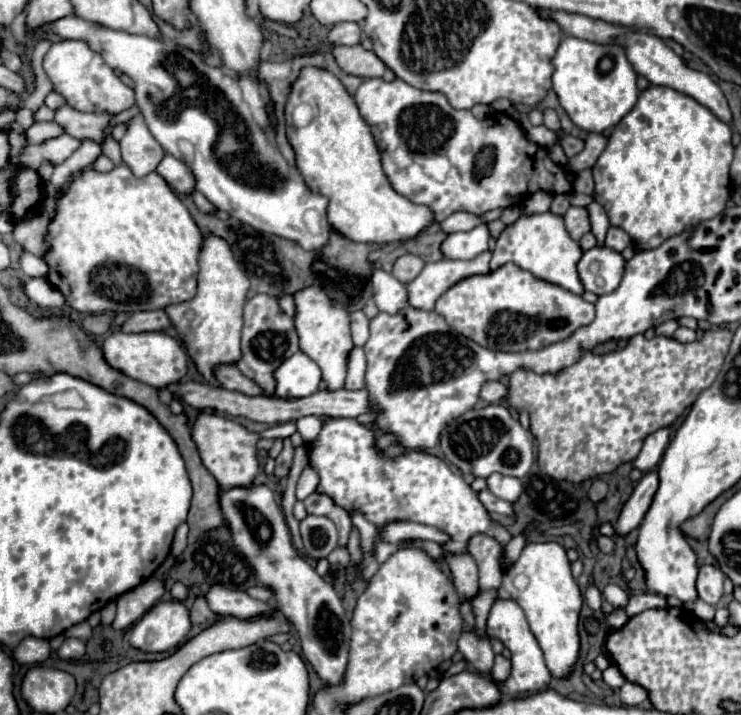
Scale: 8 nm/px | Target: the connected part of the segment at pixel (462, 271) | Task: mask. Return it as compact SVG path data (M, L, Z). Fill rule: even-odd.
M490 252L478 254L474 260L438 260L428 262L424 270L408 284L408 302L418 310L434 310L436 300L460 280L490 272Z

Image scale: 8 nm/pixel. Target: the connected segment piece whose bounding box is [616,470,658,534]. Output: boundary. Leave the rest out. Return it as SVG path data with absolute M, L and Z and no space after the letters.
M646 472L642 476L642 480L636 484L632 496L628 498L620 518L618 518L618 524L616 524L616 534L628 534L630 530L634 530L636 526L640 526L642 518L646 516L650 504L652 504L652 498L658 490L658 472Z

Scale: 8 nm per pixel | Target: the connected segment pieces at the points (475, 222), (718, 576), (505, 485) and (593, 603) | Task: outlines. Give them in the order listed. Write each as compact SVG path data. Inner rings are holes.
M490 210L490 212L484 212L484 214L470 214L470 212L454 212L452 216L448 216L444 222L440 222L442 230L446 234L452 234L452 232L462 232L462 230L472 230L484 222L492 222L492 220L498 220L502 214L502 210Z
M702 566L698 572L698 582L696 582L696 590L698 596L708 602L708 604L716 604L722 598L722 584L724 584L724 572L716 566Z
M492 474L488 480L488 490L508 502L516 502L518 496L522 494L522 482L512 476L502 476L502 474Z
M588 584L586 588L586 598L588 598L588 606L592 610L600 610L600 604L602 604L602 592L596 588L596 584Z

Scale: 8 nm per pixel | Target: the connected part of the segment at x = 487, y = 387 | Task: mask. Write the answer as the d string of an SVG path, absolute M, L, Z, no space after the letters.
M490 380L482 386L482 392L480 392L480 398L486 400L488 404L496 404L500 402L504 396L506 396L508 388L504 382L498 382L498 380Z

